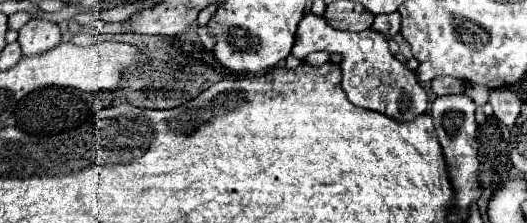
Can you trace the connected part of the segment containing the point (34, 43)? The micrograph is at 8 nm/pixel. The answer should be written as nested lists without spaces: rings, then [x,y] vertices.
[[[30,20],[26,26],[20,28],[18,32],[18,42],[22,46],[24,56],[38,54],[42,50],[50,50],[60,44],[62,32],[56,22],[50,20]]]

